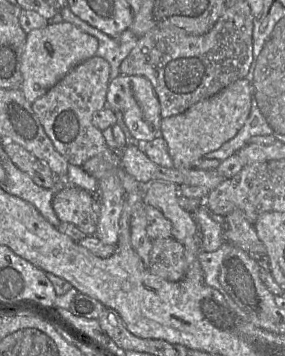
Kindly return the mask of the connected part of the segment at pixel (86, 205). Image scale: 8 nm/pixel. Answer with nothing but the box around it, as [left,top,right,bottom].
[52,186,97,236]

